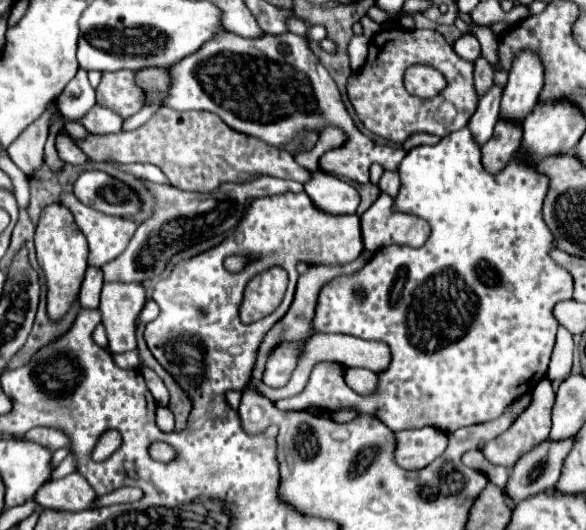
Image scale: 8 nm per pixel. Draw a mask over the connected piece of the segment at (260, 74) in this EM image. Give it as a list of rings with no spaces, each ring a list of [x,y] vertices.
[[[220,31],[200,49],[200,53],[188,55],[176,65],[168,67],[166,73],[170,85],[162,95],[162,105],[176,111],[216,113],[232,129],[268,141],[280,149],[292,143],[304,131],[320,133],[324,125],[344,129],[344,133],[348,133],[348,145],[324,153],[322,169],[344,175],[352,181],[368,183],[368,169],[372,163],[378,163],[388,171],[396,171],[406,155],[404,149],[372,143],[356,129],[340,99],[334,79],[318,63],[306,37],[284,33],[244,39],[228,31]]]

